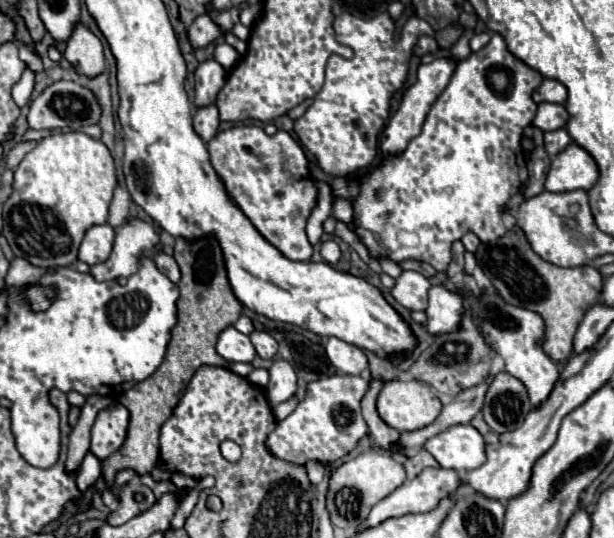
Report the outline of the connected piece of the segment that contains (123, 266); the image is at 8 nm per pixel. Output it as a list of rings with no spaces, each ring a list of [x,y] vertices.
[[[134,219],[128,223],[122,223],[116,227],[116,241],[114,241],[114,249],[112,255],[98,265],[90,267],[90,275],[96,281],[108,281],[108,279],[116,279],[116,277],[130,277],[136,269],[138,269],[138,257],[146,253],[154,253],[158,243],[158,235],[156,235],[156,225],[150,219]]]

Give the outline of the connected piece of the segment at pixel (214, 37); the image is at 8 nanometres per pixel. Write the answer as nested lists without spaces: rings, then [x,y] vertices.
[[[208,13],[200,15],[188,29],[188,37],[194,47],[204,47],[212,41],[218,41],[224,35],[226,35],[226,31],[220,31],[220,27],[216,27],[216,23],[212,21],[212,17]]]

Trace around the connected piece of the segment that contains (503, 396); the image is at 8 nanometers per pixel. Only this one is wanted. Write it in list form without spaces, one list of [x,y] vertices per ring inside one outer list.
[[[502,371],[494,377],[486,393],[482,415],[488,427],[500,435],[516,431],[524,423],[530,409],[526,387],[516,377]]]

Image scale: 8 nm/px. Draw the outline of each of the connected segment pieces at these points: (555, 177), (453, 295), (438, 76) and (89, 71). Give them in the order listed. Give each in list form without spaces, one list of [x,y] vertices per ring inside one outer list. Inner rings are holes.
[[[570,143],[562,153],[558,153],[546,175],[546,189],[552,193],[562,191],[588,191],[598,179],[596,161],[588,151]]]
[[[434,285],[428,291],[428,309],[426,309],[428,321],[424,327],[438,335],[456,331],[460,327],[462,315],[464,315],[464,301],[456,291],[450,291],[442,285]]]
[[[440,57],[440,59],[434,59],[434,61],[428,63],[428,65],[420,65],[420,67],[418,67],[416,83],[404,91],[404,97],[402,97],[402,103],[400,103],[398,111],[390,117],[388,125],[384,127],[384,131],[382,131],[382,135],[380,135],[380,149],[382,149],[384,155],[392,155],[392,153],[404,151],[404,147],[408,145],[408,141],[420,133],[422,123],[424,123],[426,115],[428,115],[430,105],[436,101],[436,97],[438,97],[438,95],[444,91],[444,87],[450,83],[456,65],[458,65],[458,61],[456,61],[454,57]]]
[[[78,21],[72,29],[70,39],[66,41],[64,57],[76,67],[78,73],[88,77],[94,77],[106,69],[102,43],[82,21]]]

